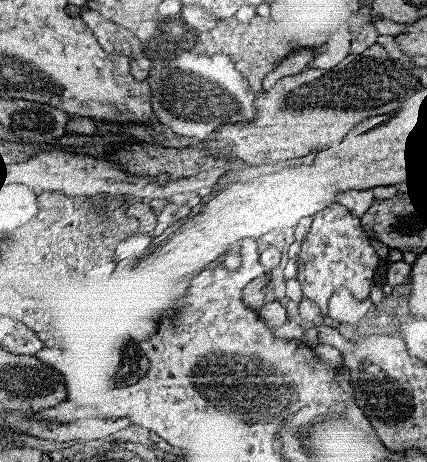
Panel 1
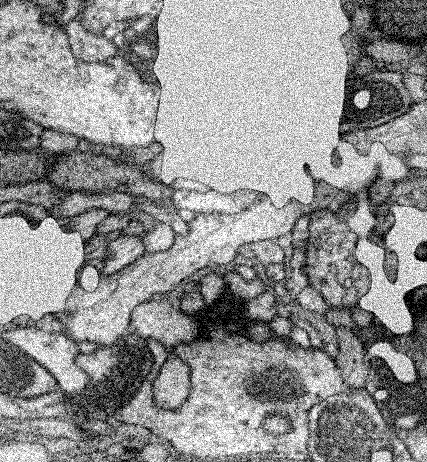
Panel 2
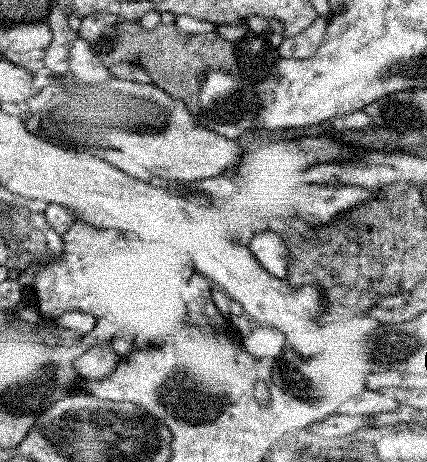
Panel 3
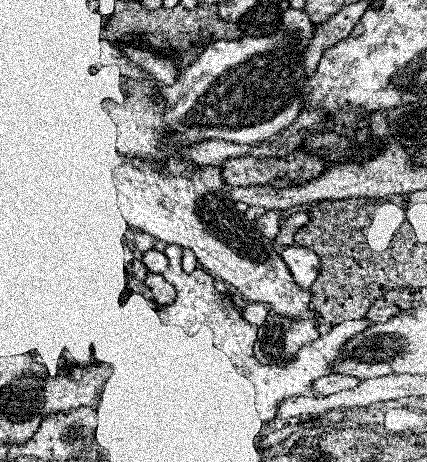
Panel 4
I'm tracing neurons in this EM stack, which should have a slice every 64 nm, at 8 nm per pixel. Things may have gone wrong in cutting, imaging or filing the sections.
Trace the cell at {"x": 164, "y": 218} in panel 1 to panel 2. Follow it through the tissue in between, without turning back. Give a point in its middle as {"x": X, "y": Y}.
{"x": 160, "y": 238}

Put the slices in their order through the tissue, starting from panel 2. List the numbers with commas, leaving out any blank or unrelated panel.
2, 3, 1, 4

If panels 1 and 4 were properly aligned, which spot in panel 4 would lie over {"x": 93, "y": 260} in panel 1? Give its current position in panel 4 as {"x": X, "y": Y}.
{"x": 341, "y": 261}

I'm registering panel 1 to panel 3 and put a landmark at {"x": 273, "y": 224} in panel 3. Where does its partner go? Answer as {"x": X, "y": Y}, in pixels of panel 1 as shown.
{"x": 134, "y": 225}

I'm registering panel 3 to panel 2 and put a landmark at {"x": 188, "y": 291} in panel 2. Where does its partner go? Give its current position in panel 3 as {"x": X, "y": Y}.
{"x": 239, "y": 312}

